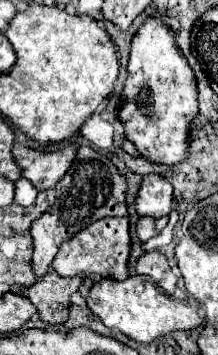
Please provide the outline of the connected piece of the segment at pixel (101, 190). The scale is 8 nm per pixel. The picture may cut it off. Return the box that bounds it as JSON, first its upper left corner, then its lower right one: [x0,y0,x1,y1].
[30,145,128,277]

